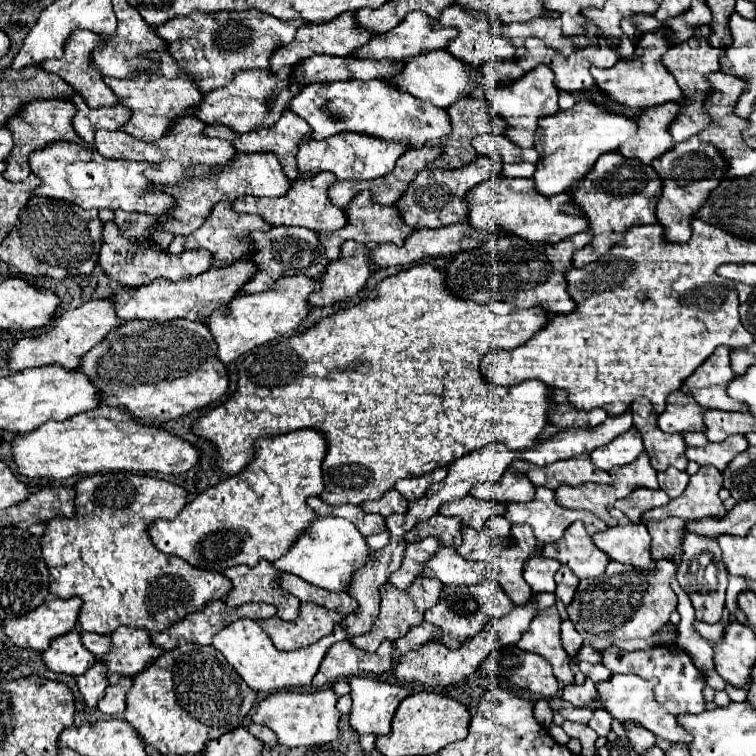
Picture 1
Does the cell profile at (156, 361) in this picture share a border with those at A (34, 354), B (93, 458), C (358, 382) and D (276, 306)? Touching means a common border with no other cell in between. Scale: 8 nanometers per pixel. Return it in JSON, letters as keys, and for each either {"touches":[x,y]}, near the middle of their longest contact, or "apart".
{"A":{"touches":[98,343]},"B":{"touches":[130,413]},"C":{"touches":[210,405]},"D":{"touches":[215,343]}}

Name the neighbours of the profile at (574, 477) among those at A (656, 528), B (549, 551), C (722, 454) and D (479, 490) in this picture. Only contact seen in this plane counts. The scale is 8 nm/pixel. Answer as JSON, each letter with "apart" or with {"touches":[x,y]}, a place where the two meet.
{"A":"apart","B":"apart","C":"apart","D":{"touches":[523,474]}}

